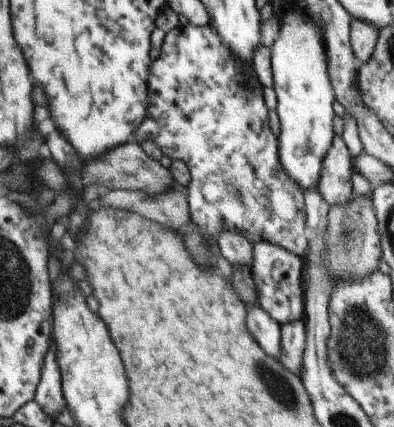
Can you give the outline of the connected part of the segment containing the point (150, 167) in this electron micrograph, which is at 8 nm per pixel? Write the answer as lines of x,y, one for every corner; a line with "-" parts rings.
129,141
123,147
117,147
117,151
109,151
109,155
105,155
105,159
97,159
91,161
83,167
83,181
87,183
101,183
101,185
109,185
109,189
139,189
147,195
159,195
165,193
167,189
173,187
176,181
171,177
171,172
161,165
160,161
149,157
137,142

